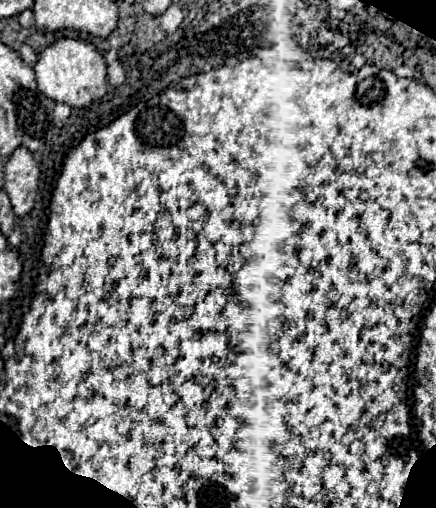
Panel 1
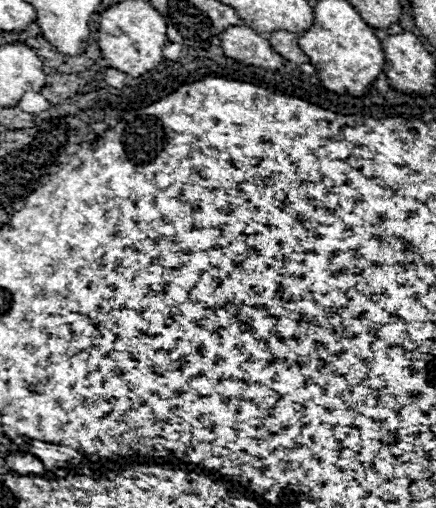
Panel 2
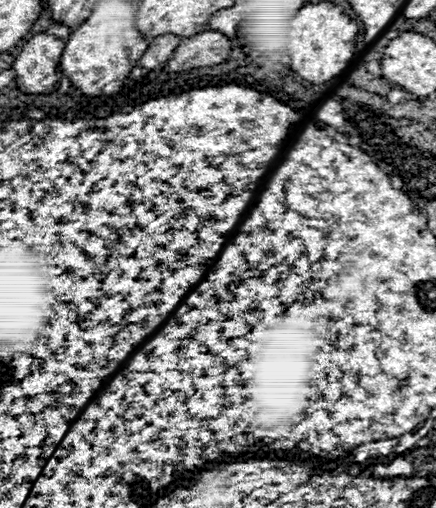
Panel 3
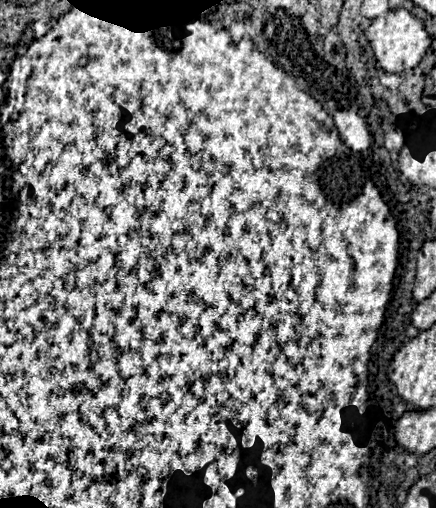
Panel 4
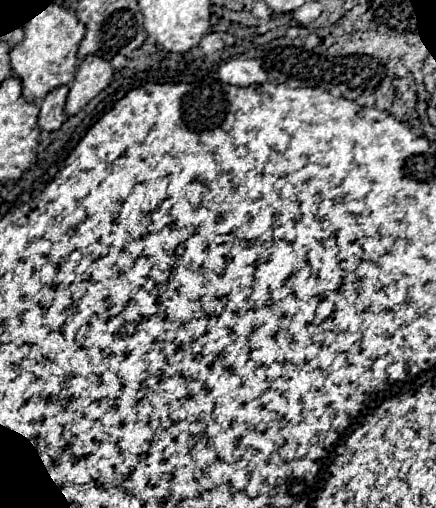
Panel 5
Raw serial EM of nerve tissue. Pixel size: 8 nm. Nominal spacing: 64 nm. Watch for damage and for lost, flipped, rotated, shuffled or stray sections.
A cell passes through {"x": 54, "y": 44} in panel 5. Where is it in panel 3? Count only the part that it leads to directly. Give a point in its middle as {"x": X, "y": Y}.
{"x": 182, "y": 4}

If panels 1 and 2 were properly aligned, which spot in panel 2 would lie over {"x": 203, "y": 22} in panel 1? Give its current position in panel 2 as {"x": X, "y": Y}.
{"x": 29, "y": 132}

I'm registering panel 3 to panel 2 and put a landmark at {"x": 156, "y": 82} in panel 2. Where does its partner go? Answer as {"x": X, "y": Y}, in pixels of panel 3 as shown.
{"x": 294, "y": 93}

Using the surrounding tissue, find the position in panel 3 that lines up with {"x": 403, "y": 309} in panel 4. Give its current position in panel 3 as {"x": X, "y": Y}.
{"x": 164, "y": 77}

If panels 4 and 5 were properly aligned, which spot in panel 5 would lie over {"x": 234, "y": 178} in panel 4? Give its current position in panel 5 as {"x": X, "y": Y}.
{"x": 270, "y": 198}

